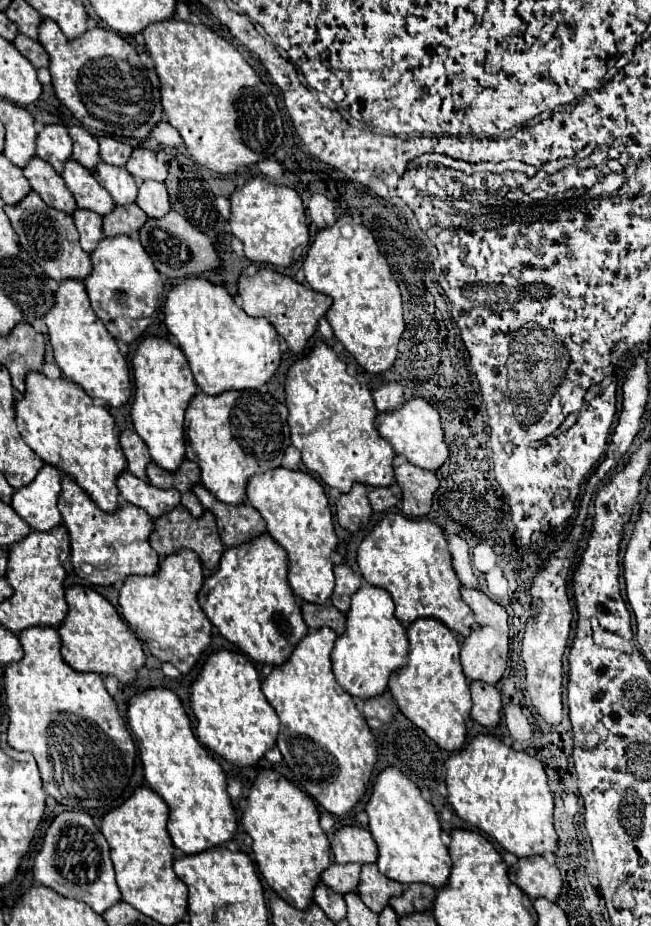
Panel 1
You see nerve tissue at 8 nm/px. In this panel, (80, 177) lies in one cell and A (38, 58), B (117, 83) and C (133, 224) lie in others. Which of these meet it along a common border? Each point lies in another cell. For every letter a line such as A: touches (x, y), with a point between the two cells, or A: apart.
A: apart
B: apart
C: touches (109, 212)

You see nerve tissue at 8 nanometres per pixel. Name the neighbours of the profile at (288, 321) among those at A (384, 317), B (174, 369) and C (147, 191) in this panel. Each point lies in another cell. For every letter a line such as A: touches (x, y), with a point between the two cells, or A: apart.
A: touches (325, 294)
B: apart
C: apart

